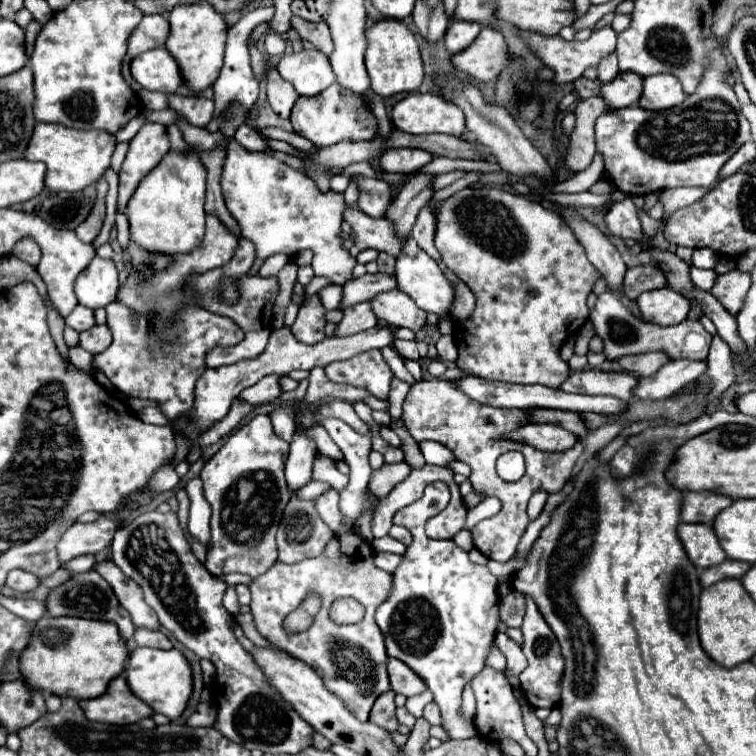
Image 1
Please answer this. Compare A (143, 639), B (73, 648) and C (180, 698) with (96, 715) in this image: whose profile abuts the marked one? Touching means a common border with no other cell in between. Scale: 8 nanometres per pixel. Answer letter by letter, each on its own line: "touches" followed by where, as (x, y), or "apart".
A: apart
B: touches (101, 693)
C: touches (135, 695)

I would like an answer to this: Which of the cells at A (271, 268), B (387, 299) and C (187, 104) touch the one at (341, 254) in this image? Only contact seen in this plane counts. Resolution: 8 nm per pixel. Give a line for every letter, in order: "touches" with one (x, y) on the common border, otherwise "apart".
A: touches (273, 255)
B: apart
C: touches (189, 121)

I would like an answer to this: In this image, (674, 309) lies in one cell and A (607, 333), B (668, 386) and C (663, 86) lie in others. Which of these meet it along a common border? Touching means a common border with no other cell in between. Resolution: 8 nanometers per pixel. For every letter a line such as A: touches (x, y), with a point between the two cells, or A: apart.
A: touches (661, 325)
B: apart
C: apart

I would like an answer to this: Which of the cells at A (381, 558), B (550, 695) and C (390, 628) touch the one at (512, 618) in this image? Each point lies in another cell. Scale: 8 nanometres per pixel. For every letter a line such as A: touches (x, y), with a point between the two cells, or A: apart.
A: apart
B: touches (525, 610)
C: touches (498, 608)

